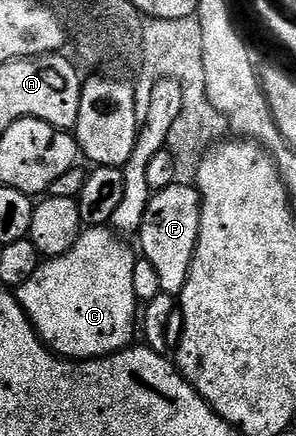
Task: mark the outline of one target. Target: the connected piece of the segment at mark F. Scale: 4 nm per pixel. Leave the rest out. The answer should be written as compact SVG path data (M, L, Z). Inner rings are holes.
M177 181L155 192L148 202L146 217L138 232L139 254L158 272L163 294L179 296L192 268L192 258L200 240L200 192Z

